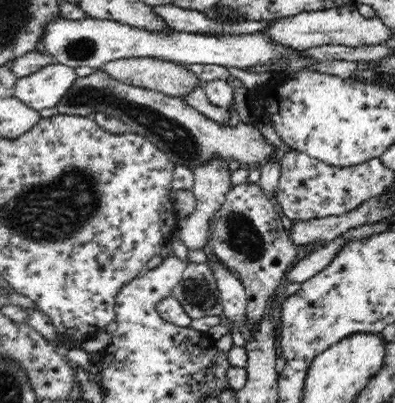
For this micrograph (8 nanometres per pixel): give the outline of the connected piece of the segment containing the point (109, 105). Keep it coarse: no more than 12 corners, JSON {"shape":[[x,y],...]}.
{"shape":[[100,69],[58,114],[105,111],[175,166],[260,171],[282,149],[254,123],[216,123],[184,99]]}

